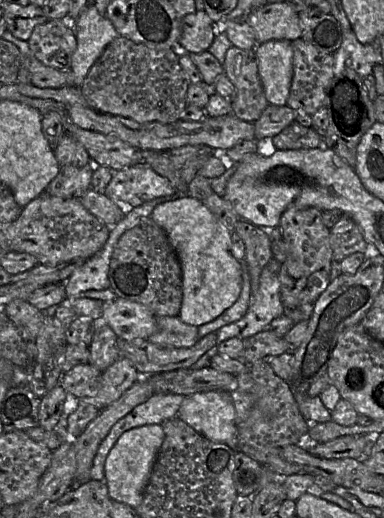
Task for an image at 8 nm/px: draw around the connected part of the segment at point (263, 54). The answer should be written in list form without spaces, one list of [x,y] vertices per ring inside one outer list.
[[[287,40],[268,41],[255,47],[258,73],[267,101],[285,106],[293,78],[293,48]]]

